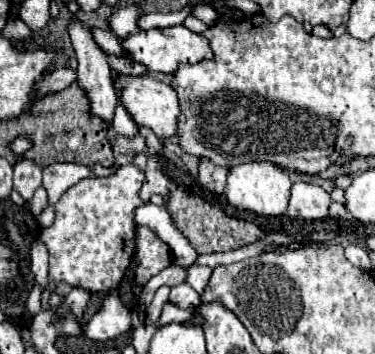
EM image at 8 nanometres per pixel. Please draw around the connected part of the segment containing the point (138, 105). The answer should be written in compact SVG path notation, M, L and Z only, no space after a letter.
M117 74L117 78L113 80L113 86L115 86L115 96L119 100L119 104L129 112L129 116L139 124L139 126L145 126L149 130L155 132L157 138L169 138L169 136L175 136L177 132L177 118L179 118L179 100L177 100L177 94L175 90L165 84L165 82L159 82L157 78L151 78L147 74L141 74L141 76L131 76L131 74Z

